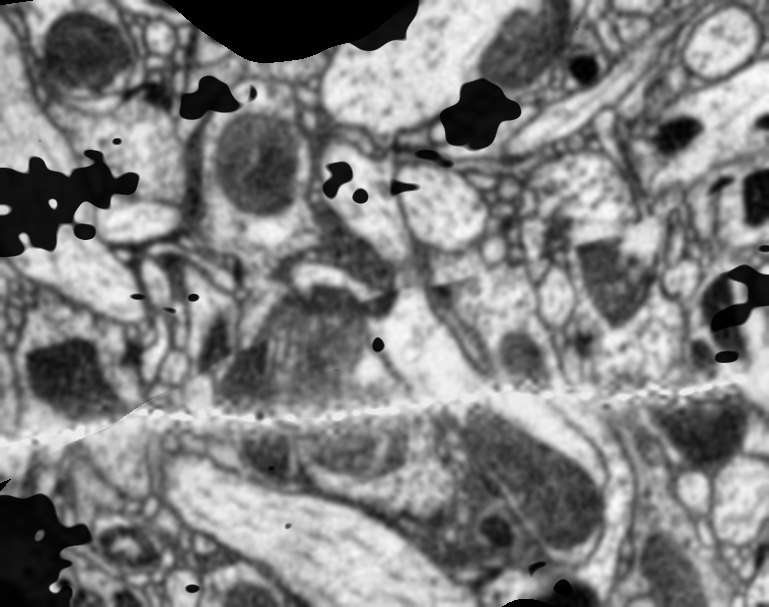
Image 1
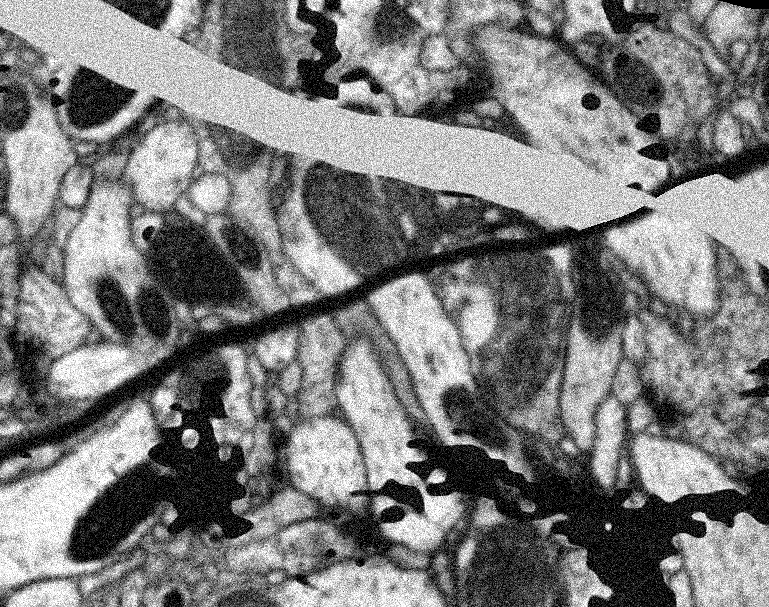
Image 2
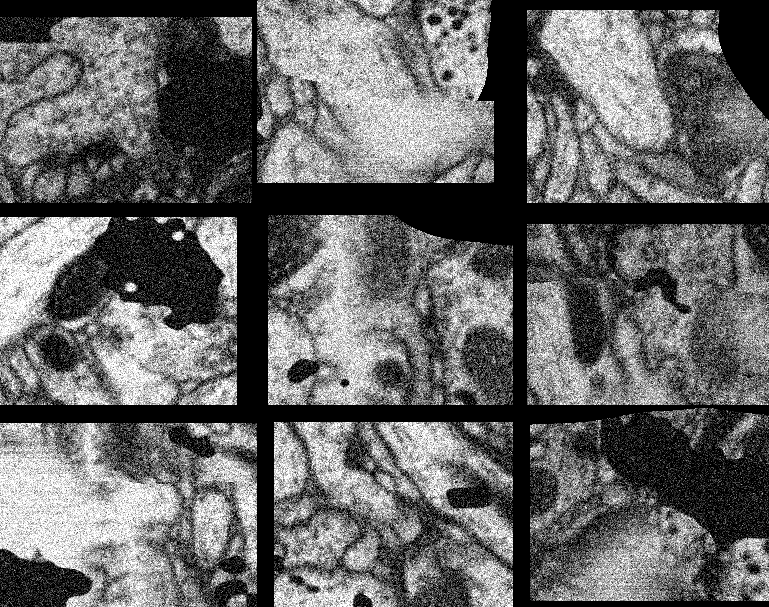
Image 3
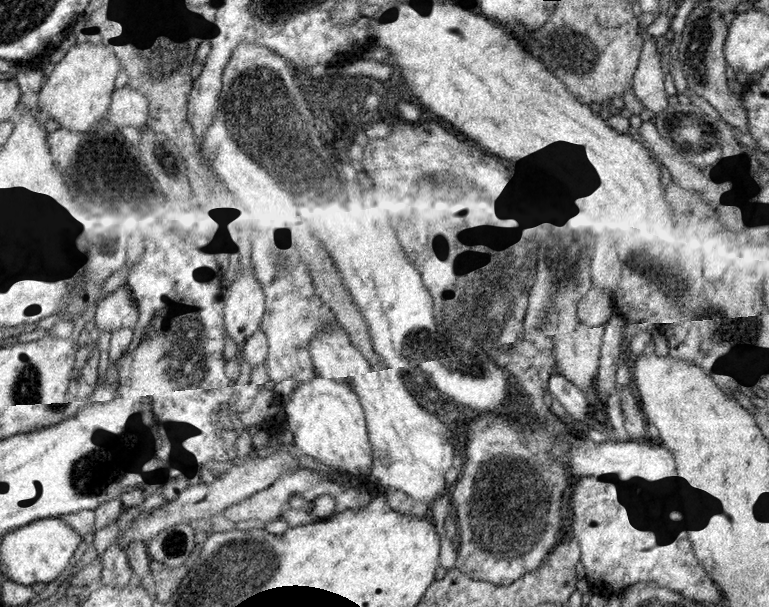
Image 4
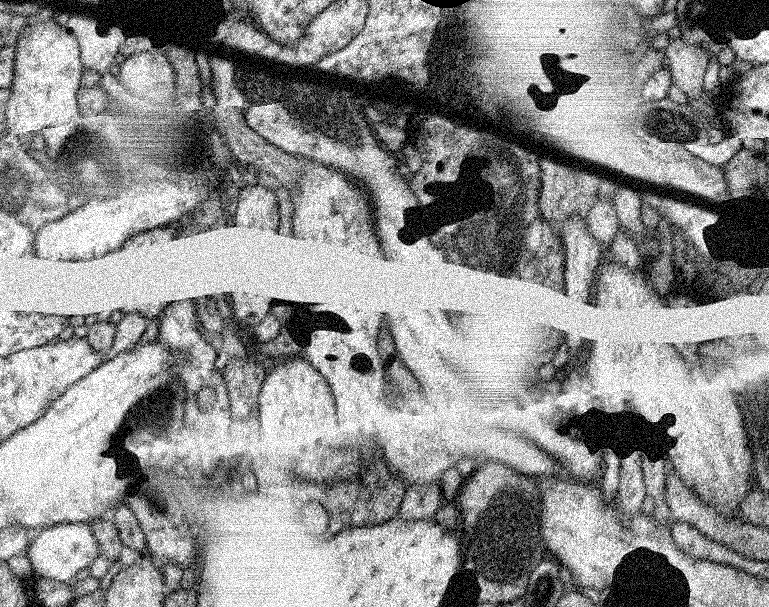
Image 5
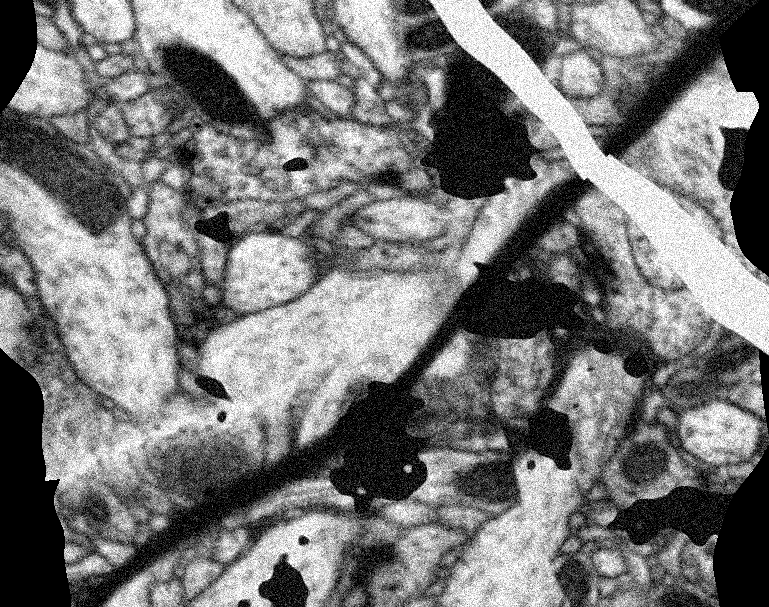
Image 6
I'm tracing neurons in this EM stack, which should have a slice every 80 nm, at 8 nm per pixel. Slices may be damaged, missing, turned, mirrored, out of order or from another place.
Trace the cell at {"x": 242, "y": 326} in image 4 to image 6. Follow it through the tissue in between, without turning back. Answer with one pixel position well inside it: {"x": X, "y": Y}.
{"x": 412, "y": 221}

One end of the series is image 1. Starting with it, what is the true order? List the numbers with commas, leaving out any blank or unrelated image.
1, 4, 2, 6, 5, 3

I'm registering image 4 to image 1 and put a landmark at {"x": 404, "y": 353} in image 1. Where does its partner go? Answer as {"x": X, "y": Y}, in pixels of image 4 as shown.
{"x": 399, "y": 286}

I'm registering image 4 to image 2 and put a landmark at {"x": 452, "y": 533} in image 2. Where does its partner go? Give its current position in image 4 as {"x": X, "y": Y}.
{"x": 451, "y": 472}

